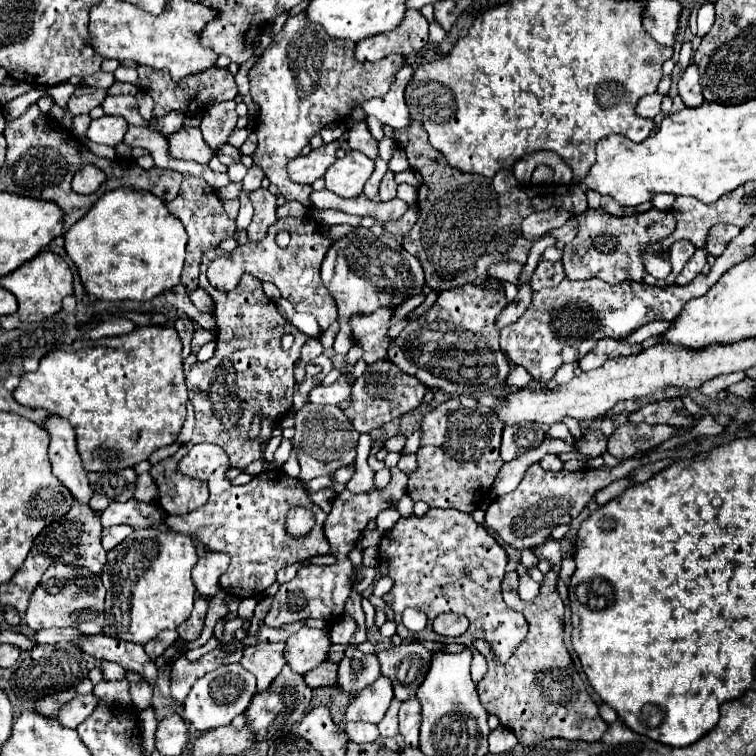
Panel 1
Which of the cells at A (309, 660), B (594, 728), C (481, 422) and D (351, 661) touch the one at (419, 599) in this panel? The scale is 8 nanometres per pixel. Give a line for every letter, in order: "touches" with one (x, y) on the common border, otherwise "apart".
A: apart
B: touches (520, 613)
C: touches (452, 508)
D: apart

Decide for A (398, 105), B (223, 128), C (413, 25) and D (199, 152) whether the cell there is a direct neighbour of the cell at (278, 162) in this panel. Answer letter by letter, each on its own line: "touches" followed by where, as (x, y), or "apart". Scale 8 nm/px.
A: touches (389, 86)
B: apart
C: touches (374, 60)
D: apart

